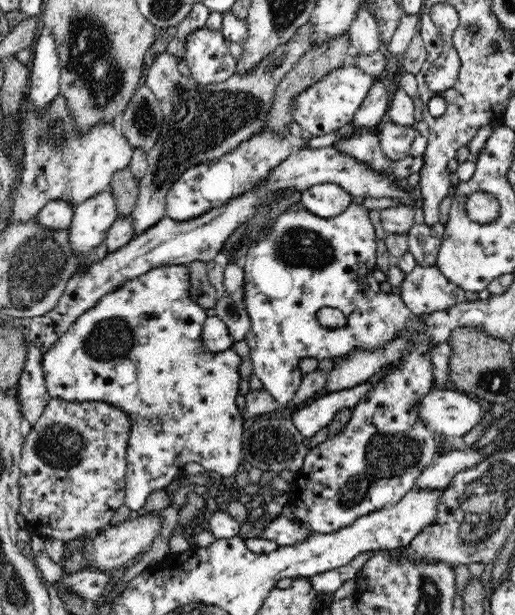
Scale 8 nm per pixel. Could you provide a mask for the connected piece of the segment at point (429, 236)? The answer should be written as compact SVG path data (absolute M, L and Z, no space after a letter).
M415 224L409 232L408 252L413 255L418 267L434 267L444 233L444 224Z

